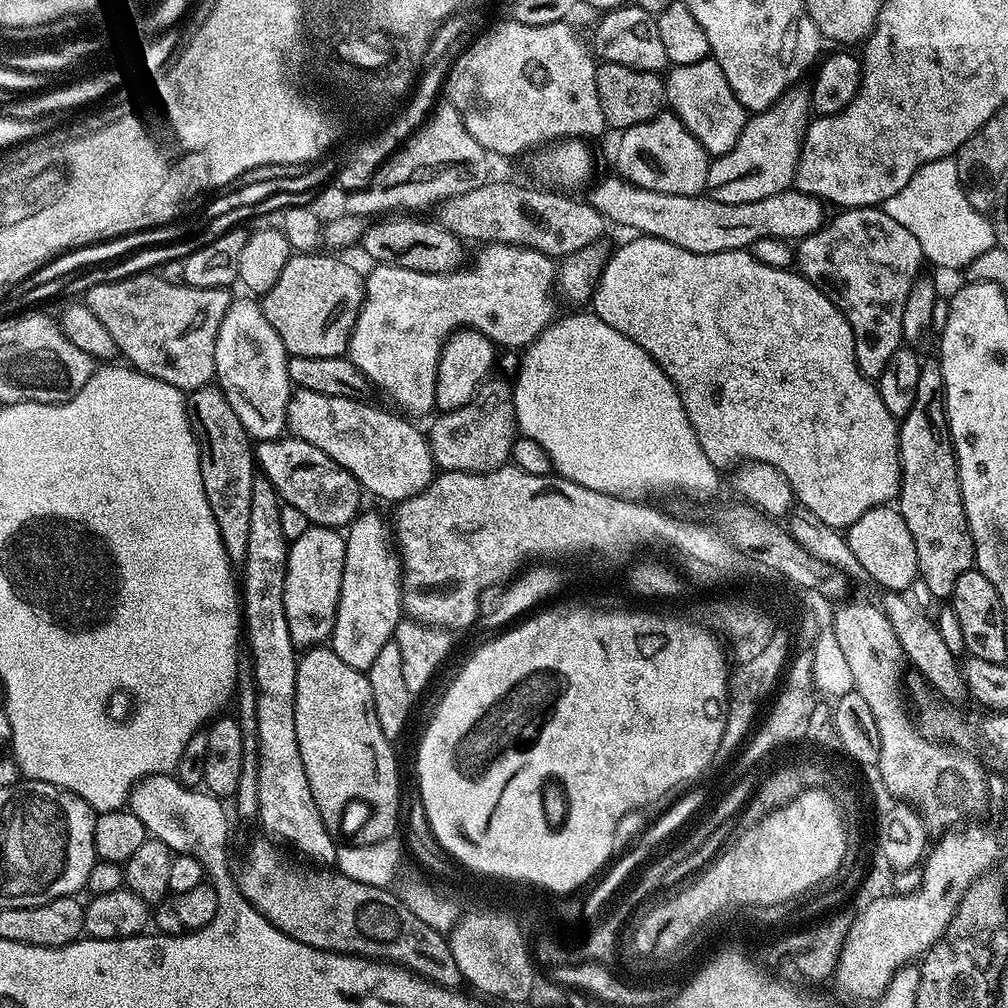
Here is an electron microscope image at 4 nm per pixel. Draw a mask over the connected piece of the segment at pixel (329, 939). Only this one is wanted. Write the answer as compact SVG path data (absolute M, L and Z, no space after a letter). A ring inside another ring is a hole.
M268 844L253 846L244 873L241 876L239 873L238 891L278 930L318 950L341 952L343 956L363 956L365 960L407 968L408 971L423 976L431 984L437 984L442 988L451 990L460 988L462 979L458 965L454 962L454 955L451 954L449 937L426 926L426 922L421 922L415 914L410 914L410 910L395 891L363 885L362 882L343 876L336 870L303 872L300 868L283 868L275 850L271 848L273 845Z

